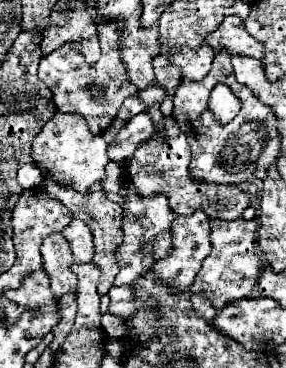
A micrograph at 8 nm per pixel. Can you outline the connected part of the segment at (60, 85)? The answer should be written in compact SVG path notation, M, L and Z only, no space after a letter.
M105 21L99 25L101 59L95 65L87 65L85 59L81 59L81 53L71 47L59 47L51 55L45 55L39 63L39 79L53 91L55 107L63 113L81 115L95 135L101 135L115 119L121 103L137 93L121 59L119 35L121 31L115 21Z

